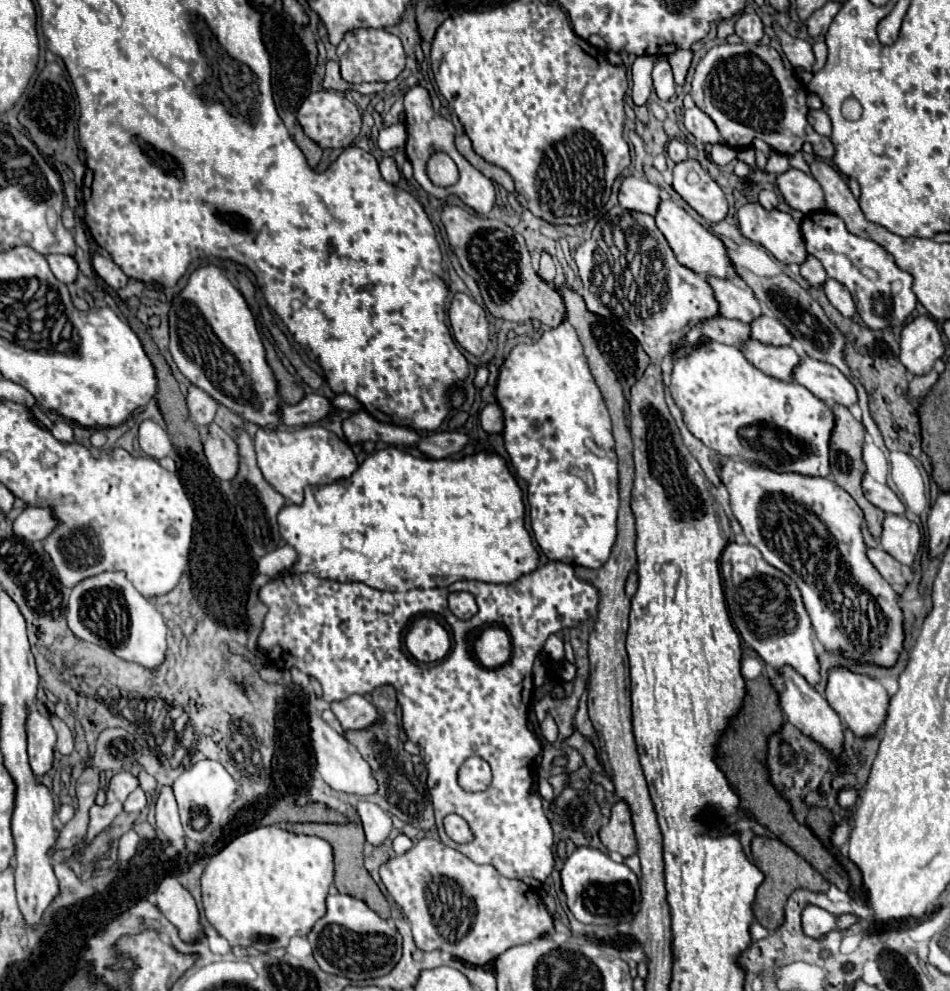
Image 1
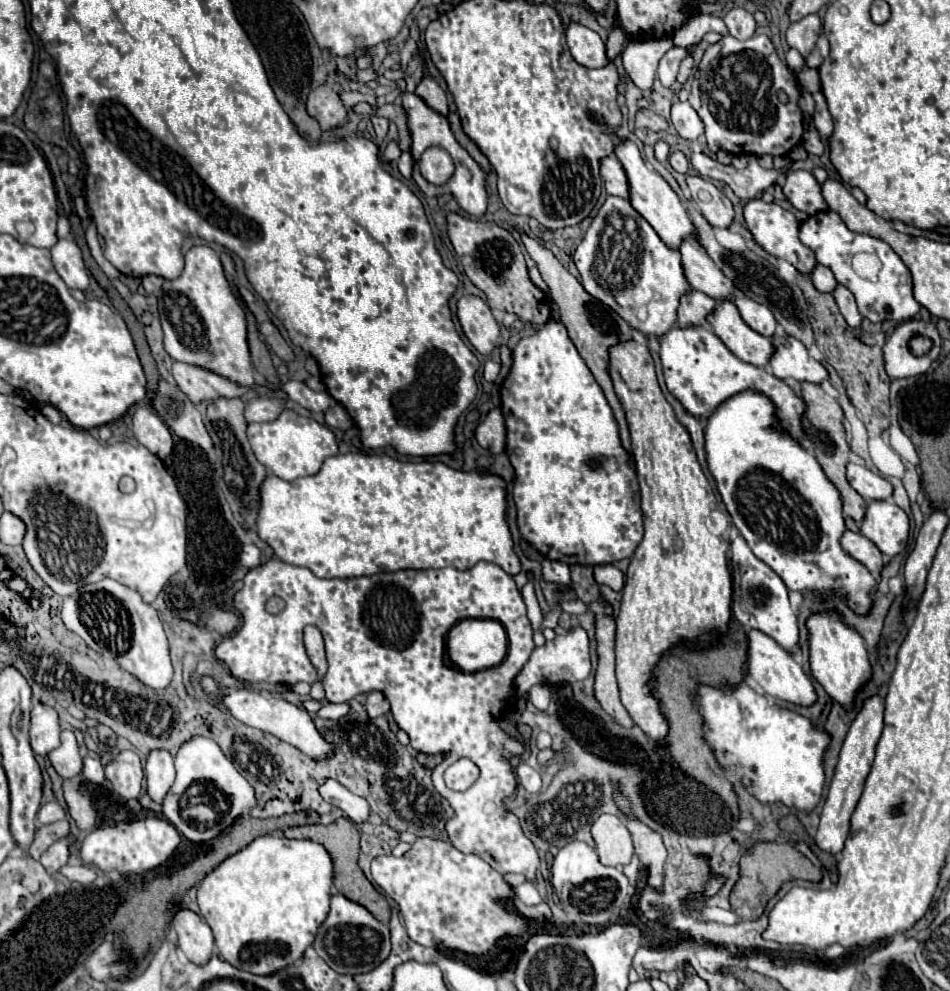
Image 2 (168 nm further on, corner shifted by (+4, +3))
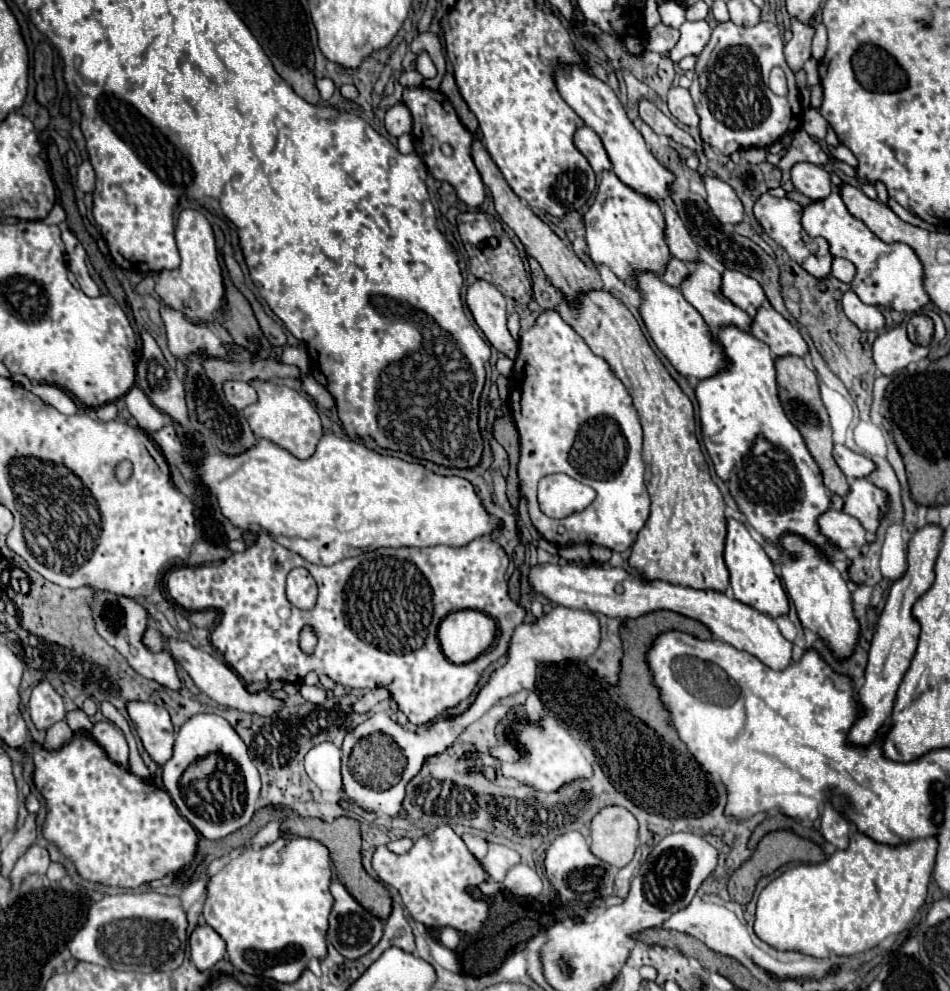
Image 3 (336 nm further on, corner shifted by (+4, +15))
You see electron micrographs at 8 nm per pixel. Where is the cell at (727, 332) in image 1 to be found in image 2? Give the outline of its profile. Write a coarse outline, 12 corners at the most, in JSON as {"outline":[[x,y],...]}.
{"outline":[[695,288],[679,298],[677,324],[707,326],[715,300]]}

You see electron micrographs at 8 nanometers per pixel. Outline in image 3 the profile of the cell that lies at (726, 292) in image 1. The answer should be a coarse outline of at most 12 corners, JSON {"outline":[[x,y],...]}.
{"outline":[[663,206],[665,238],[675,258],[695,264],[701,260],[675,208]]}

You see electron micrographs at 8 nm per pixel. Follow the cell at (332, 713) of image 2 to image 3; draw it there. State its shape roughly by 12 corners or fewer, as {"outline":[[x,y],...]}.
{"outline":[[301,686],[301,696],[307,702],[323,704],[327,692],[321,686]]}

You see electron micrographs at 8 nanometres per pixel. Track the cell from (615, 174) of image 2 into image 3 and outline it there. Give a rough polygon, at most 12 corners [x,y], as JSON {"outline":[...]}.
{"outline":[[579,128],[575,146],[597,174],[613,168],[595,130]]}

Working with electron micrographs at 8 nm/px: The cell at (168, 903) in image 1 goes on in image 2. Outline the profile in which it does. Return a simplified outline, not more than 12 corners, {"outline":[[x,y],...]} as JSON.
{"outline":[[181,908],[171,920],[179,948],[205,966],[215,954],[211,928]]}

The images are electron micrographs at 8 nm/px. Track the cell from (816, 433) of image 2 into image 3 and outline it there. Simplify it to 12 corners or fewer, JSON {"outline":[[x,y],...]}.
{"outline":[[803,358],[775,360],[779,398],[831,494],[849,482],[833,460],[819,378]]}

